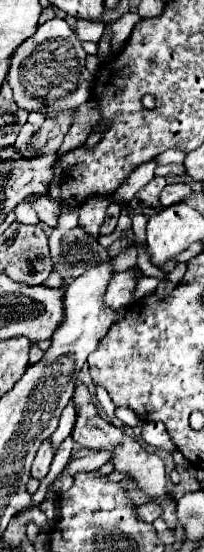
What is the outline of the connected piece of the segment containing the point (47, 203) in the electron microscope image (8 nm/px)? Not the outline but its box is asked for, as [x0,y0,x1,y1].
[31,194,61,228]

